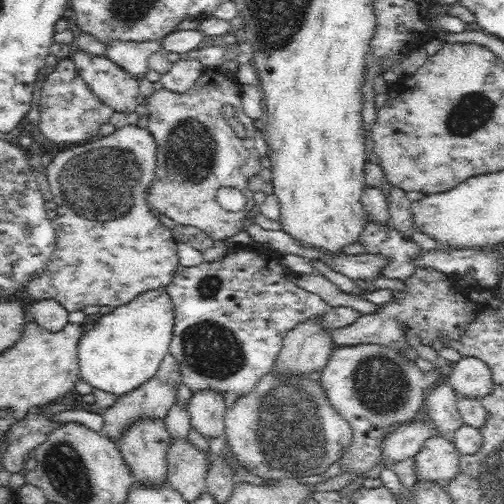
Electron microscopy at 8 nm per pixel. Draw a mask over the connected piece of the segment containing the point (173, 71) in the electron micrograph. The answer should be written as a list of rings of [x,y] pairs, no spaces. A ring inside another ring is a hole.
[[[182,56],[173,63],[168,72],[161,76],[160,81],[164,85],[164,89],[184,94],[194,86],[204,70],[205,67],[202,66],[198,59]]]

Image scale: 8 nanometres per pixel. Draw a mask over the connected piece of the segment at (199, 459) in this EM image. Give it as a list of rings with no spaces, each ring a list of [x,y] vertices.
[[[186,438],[171,441],[167,454],[164,484],[176,489],[184,500],[192,502],[205,492],[209,461],[203,451]]]

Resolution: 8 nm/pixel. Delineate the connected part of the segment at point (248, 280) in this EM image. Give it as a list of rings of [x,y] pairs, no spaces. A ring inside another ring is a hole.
[[[262,247],[262,249],[232,248],[220,261],[204,261],[202,264],[198,264],[198,266],[189,267],[179,265],[175,271],[172,282],[168,283],[167,286],[167,291],[173,304],[174,315],[174,330],[168,350],[178,361],[182,375],[182,383],[192,389],[192,394],[202,389],[214,389],[214,391],[220,392],[222,395],[226,394],[226,392],[234,392],[238,397],[247,395],[264,374],[270,373],[275,368],[276,358],[278,358],[280,350],[282,350],[282,340],[284,336],[287,335],[287,332],[296,328],[296,326],[302,324],[305,320],[323,315],[330,310],[331,306],[325,300],[322,300],[320,295],[300,288],[300,285],[294,283],[294,281],[288,277],[291,270],[280,263],[280,258],[282,258],[282,253],[271,251],[264,247]]]

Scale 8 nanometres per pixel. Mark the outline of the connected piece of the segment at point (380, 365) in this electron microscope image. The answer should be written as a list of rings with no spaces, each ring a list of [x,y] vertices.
[[[374,343],[336,347],[321,374],[320,385],[324,387],[328,401],[352,427],[352,444],[346,450],[342,450],[338,463],[341,464],[342,473],[348,471],[358,474],[365,474],[378,464],[383,439],[400,425],[410,423],[422,408],[427,394],[445,379],[435,365],[430,372],[422,372],[414,361],[412,353],[404,354],[389,346]]]

